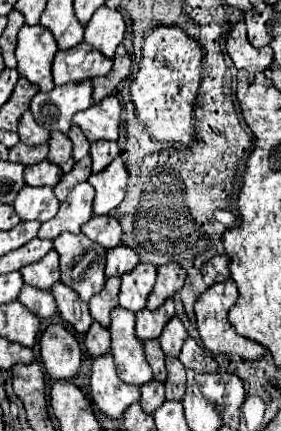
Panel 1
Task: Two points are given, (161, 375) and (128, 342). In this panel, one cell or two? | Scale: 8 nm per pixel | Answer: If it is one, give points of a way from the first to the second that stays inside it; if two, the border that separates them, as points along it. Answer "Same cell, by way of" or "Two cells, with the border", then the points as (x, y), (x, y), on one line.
Two cells, with the border (143, 342), (145, 356), (147, 357), (147, 362), (149, 363), (149, 366), (151, 366), (152, 368), (154, 379)

